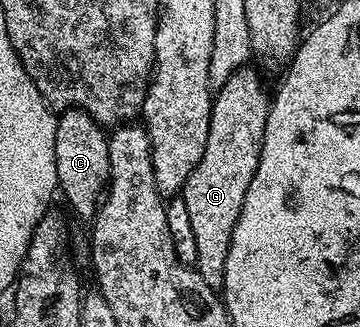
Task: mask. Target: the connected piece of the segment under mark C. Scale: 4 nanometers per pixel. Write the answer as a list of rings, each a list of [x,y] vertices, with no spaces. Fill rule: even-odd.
[[[67,108],[58,116],[56,122],[56,178],[60,196],[63,196],[80,215],[86,216],[86,218],[93,217],[94,213],[98,211],[98,205],[102,203],[102,197],[110,179],[109,145],[110,141],[103,125],[97,124],[84,110]]]

